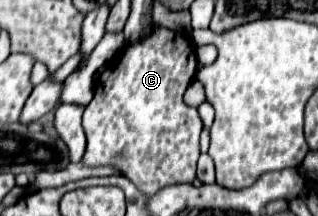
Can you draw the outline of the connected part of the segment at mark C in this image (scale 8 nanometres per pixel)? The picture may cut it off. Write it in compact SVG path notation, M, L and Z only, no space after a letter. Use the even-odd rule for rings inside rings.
M155 26L145 40L125 46L97 78L95 96L85 108L87 148L81 164L113 166L145 196L171 184L193 182L203 122L197 108L183 102L183 94L195 70L197 60L189 34Z

